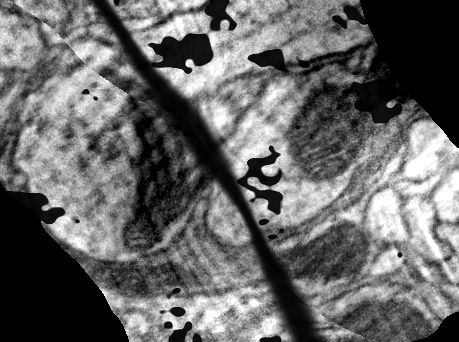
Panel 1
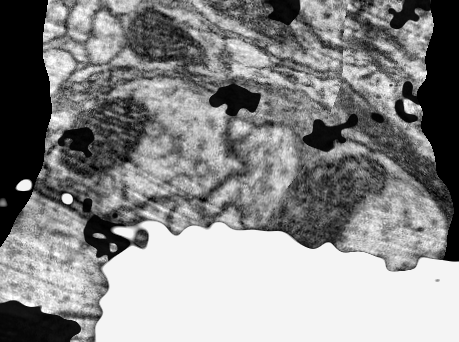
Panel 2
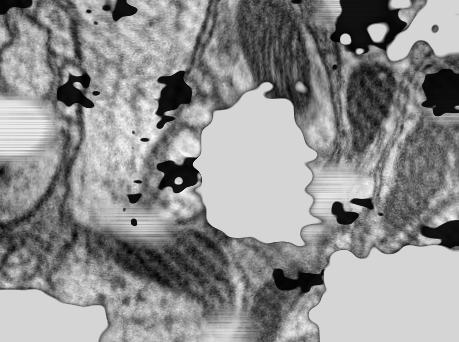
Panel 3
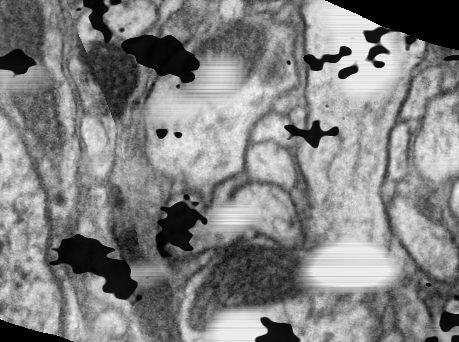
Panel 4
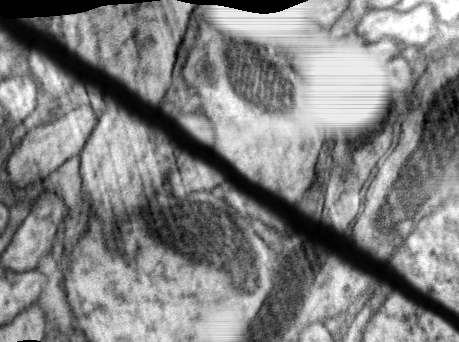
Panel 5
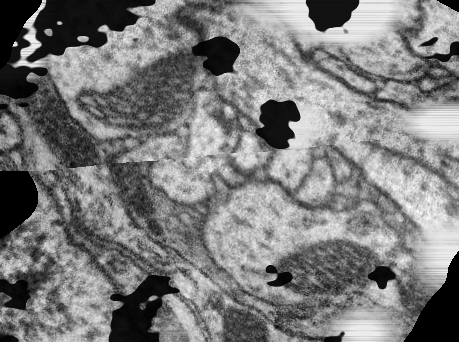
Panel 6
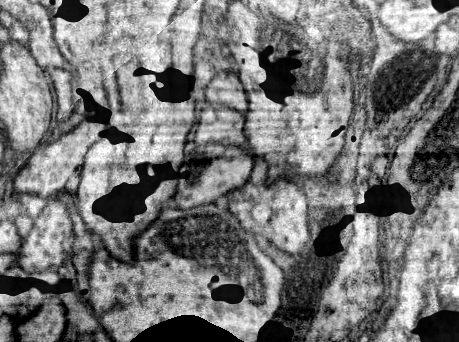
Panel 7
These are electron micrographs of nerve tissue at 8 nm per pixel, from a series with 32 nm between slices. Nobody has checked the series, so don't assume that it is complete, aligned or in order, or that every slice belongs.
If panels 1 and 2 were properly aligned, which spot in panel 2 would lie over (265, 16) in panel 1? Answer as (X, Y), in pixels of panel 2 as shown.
(76, 270)

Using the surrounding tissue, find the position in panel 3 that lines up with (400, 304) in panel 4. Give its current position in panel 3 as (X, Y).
(38, 254)

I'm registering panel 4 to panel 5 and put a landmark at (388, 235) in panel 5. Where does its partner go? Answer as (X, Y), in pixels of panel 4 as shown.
(45, 148)

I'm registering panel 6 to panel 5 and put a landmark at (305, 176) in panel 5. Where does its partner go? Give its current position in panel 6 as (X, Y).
(223, 259)

